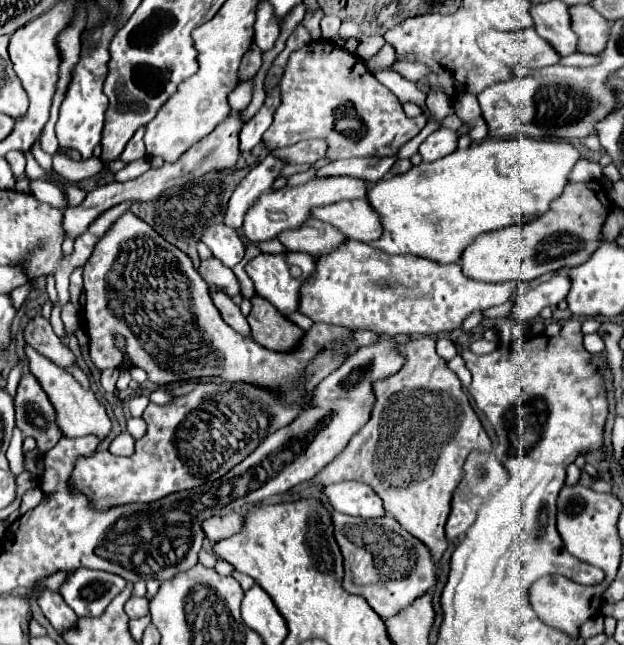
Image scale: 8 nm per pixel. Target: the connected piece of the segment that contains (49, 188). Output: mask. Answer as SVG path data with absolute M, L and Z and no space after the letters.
M31 181L31 195L57 209L63 209L67 205L67 197L63 195L63 191L57 185L47 181Z

